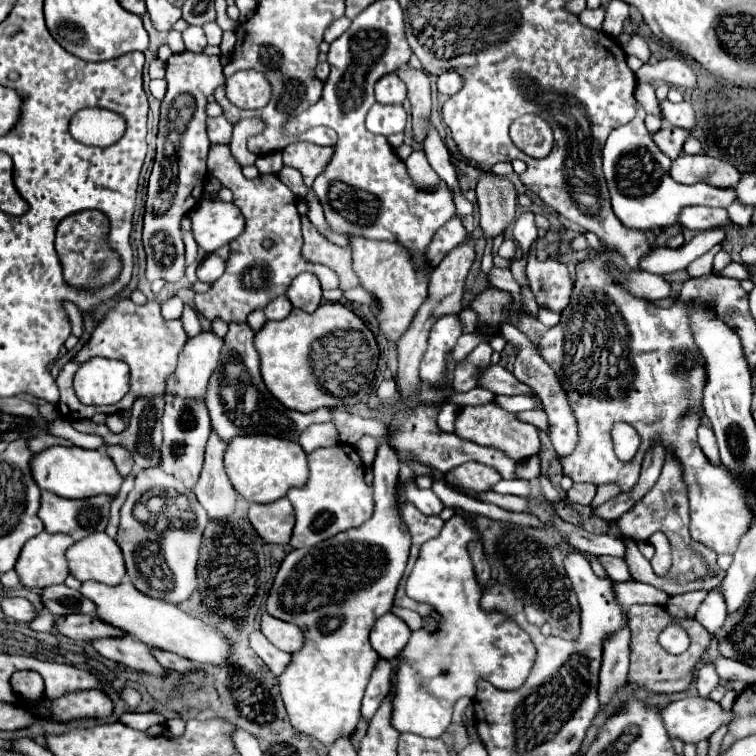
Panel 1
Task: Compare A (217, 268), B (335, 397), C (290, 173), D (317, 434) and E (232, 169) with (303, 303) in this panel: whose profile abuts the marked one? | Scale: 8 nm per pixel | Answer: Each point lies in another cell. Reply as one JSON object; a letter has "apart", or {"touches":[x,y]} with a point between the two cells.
{"A":"apart","B":{"touches":[305,311]},"C":"apart","D":"apart","E":{"touches":[304,272]}}

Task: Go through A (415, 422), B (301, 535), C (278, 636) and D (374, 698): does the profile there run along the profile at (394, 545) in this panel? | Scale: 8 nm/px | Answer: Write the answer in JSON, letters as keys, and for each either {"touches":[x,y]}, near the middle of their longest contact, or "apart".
{"A":{"touches":[394,450]},"B":{"touches":[348,528]},"C":{"touches":[288,622]},"D":{"touches":[366,688]}}

